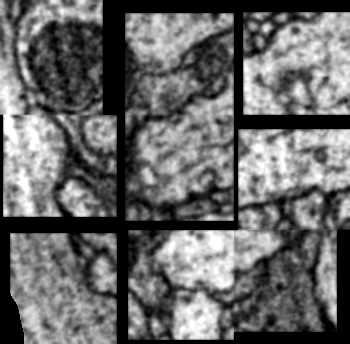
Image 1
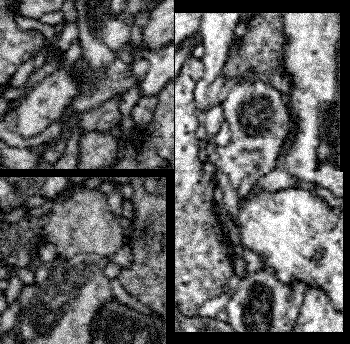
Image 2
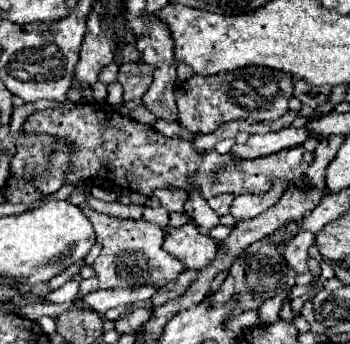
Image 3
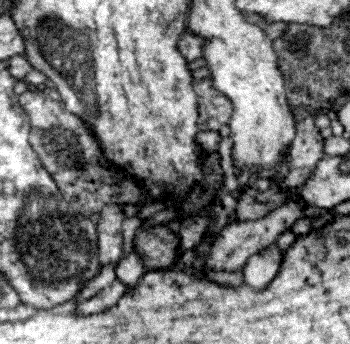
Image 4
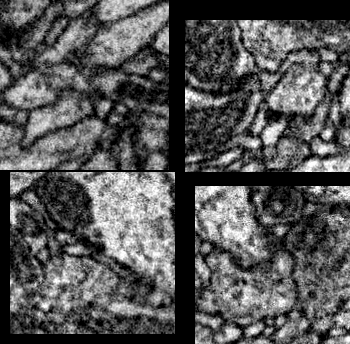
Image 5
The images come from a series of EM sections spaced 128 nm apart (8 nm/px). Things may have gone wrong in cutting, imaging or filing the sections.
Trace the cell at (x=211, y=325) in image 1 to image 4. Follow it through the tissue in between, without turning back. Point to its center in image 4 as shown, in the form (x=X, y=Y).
(x=326, y=189)

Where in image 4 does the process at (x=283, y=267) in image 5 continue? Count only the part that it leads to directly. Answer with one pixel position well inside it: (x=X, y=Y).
(x=216, y=110)

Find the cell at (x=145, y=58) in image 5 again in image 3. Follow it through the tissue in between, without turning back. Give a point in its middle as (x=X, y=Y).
(x=296, y=254)

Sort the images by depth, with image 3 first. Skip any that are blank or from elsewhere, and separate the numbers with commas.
3, 2, 5, 4, 1

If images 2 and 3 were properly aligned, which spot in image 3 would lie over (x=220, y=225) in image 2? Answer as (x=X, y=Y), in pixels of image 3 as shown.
(x=116, y=112)

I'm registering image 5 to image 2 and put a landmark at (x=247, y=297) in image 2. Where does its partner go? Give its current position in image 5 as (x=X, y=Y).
(x=57, y=239)

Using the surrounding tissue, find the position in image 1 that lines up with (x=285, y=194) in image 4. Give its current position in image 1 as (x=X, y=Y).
(x=169, y=279)

